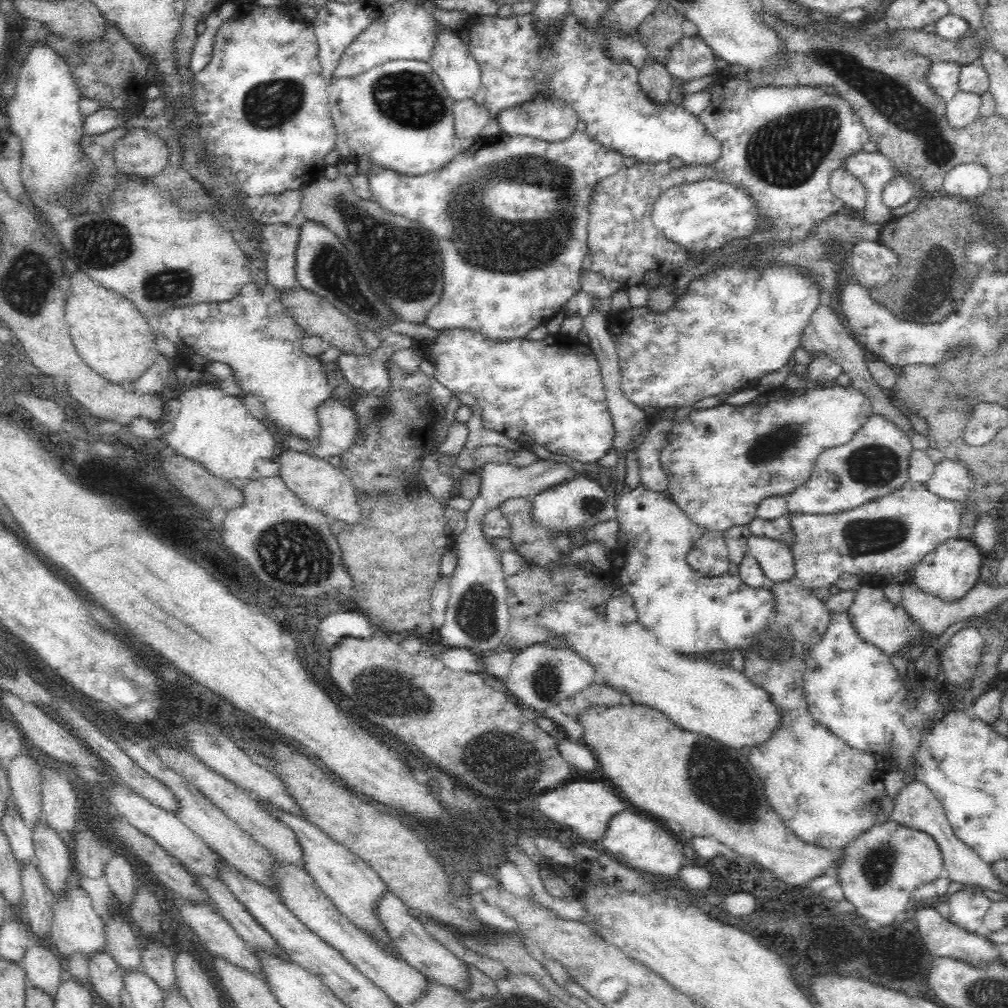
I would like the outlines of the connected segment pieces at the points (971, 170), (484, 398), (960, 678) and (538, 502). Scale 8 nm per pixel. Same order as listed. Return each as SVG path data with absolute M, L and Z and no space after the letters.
M964 164L952 168L942 184L942 196L954 200L976 200L980 194L988 192L990 176L988 170L976 164Z
M444 330L438 340L424 342L424 348L434 356L430 362L436 364L436 382L456 394L468 392L480 402L486 430L496 430L510 438L528 434L538 446L546 444L548 450L560 450L572 460L580 460L584 464L598 464L608 456L608 452L612 452L616 442L616 424L608 410L600 362L592 348L582 344L576 336L568 338L562 334L548 334L542 342L530 342L524 338L508 344L496 344L474 332Z
M978 628L960 630L950 638L942 654L942 666L950 684L962 686L974 678L984 644L984 632Z
M578 474L576 478L550 486L534 496L532 502L532 516L536 526L546 530L564 530L570 526L596 526L598 522L606 522L618 516L614 496L608 496L600 486L594 474Z

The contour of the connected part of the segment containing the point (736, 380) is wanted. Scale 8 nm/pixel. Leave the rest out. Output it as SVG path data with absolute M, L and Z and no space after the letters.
M778 266L752 272L722 270L696 280L692 282L690 292L674 302L668 312L652 314L646 306L622 310L618 314L612 312L608 326L620 358L622 390L636 408L646 410L648 414L666 408L692 406L698 400L718 396L720 392L730 394L740 388L750 390L758 386L764 376L784 368L794 358L796 348L802 346L802 334L820 302L822 298L812 280L796 270Z

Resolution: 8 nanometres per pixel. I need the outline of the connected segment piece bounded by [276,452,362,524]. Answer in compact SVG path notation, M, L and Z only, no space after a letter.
M282 452L278 458L280 464L280 476L284 480L284 484L296 492L308 506L322 510L324 514L348 522L348 524L356 524L362 518L362 508L358 504L358 488L352 484L352 478L348 474L344 474L340 468L324 462L322 458L316 456L308 456L302 452Z

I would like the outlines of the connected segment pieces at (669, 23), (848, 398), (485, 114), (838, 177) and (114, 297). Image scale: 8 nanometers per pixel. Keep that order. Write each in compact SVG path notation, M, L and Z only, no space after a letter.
M658 4L638 26L636 38L648 50L648 54L656 56L664 62L668 46L672 46L684 32L682 22L686 18L680 16L674 8L666 4Z
M808 386L808 392L802 392L802 394L790 394L790 396L782 396L782 390L774 390L772 394L760 394L758 398L754 398L750 404L740 404L740 406L732 406L732 404L718 404L714 408L706 408L706 410L690 410L684 418L674 418L668 432L664 434L664 446L660 450L660 466L662 470L668 474L668 480L670 480L670 490L668 494L674 496L674 502L684 510L684 514L698 524L698 528L702 530L698 540L692 542L688 554L686 554L686 562L696 570L700 572L700 576L720 576L724 574L728 568L730 568L730 552L728 552L728 546L726 546L726 530L732 528L732 526L750 526L752 520L758 518L758 504L770 496L788 496L792 494L796 488L800 488L804 482L810 480L812 472L814 472L814 464L818 462L818 456L828 450L828 448L834 448L834 446L842 446L842 444L848 444L854 434L860 430L860 426L872 416L872 408L870 408L870 402L868 398L858 392L856 388L846 388L846 386L834 386L834 388L824 388L824 386Z
M474 98L454 102L454 118L456 118L456 134L462 138L482 136L486 124L492 120L492 114L486 106L478 104Z
M838 168L832 174L832 194L836 194L846 206L852 206L856 210L866 210L868 206L868 192L866 186L852 176L846 168Z
M82 270L70 276L70 296L66 302L66 320L70 334L82 360L106 380L122 384L124 380L138 380L158 358L158 338L150 328L134 300L114 290L102 288Z

